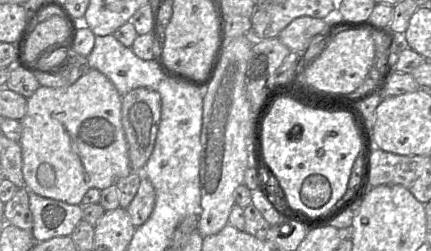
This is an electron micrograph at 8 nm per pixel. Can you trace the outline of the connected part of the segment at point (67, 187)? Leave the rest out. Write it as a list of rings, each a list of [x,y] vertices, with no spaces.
[[[90,68],[67,88],[40,86],[27,99],[27,109],[20,119],[22,133],[22,173],[25,187],[42,197],[81,205],[89,189],[104,190],[132,172],[127,143],[121,123],[122,95],[100,71]]]

